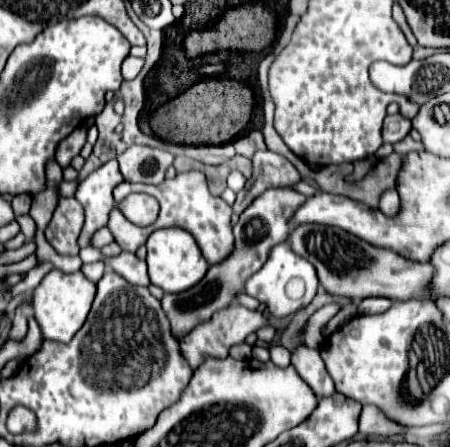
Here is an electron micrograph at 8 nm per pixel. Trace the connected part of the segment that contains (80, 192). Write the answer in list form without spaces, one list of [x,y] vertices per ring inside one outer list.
[[[109,160],[79,184],[75,198],[85,208],[85,226],[79,234],[79,248],[89,246],[93,232],[107,224],[107,216],[115,206],[111,192],[119,182],[123,182],[123,176],[117,160]]]

